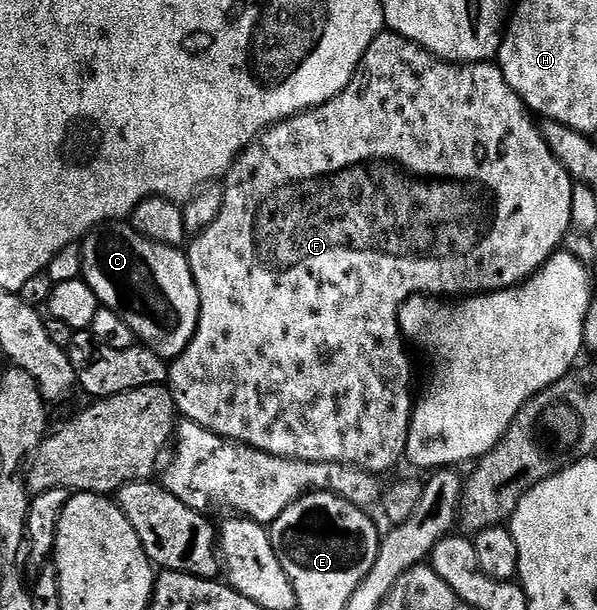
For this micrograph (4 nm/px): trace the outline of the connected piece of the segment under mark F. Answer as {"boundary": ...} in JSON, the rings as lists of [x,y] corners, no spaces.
{"boundary":[[[382,30],[371,42],[371,46],[365,52],[364,60],[357,67],[357,73],[354,74],[351,82],[339,95],[331,98],[325,104],[320,104],[317,108],[311,108],[299,116],[291,116],[287,120],[281,120],[271,128],[266,128],[237,157],[237,161],[231,165],[224,177],[223,183],[225,185],[225,197],[219,218],[215,218],[215,222],[211,222],[211,226],[207,226],[207,230],[203,230],[197,236],[192,237],[187,248],[191,274],[195,278],[195,286],[199,290],[199,322],[195,334],[183,350],[183,354],[169,364],[167,387],[173,396],[173,404],[184,419],[195,422],[215,434],[224,436],[226,440],[235,440],[238,444],[245,444],[248,448],[258,448],[261,452],[288,460],[350,464],[374,474],[382,474],[381,472],[395,467],[397,463],[402,463],[407,446],[409,423],[413,417],[413,405],[415,403],[413,364],[409,361],[410,349],[407,347],[405,337],[401,335],[401,327],[399,326],[399,310],[403,306],[403,302],[422,294],[438,298],[472,298],[478,294],[502,292],[504,288],[513,288],[516,284],[523,284],[532,277],[533,273],[539,272],[541,267],[553,257],[553,253],[562,247],[565,236],[572,229],[571,200],[575,181],[567,169],[558,162],[554,152],[547,146],[534,113],[526,108],[525,103],[519,98],[519,94],[515,94],[515,90],[511,90],[511,86],[507,82],[507,78],[501,73],[500,67],[493,62],[466,64],[464,62],[438,60],[425,48],[419,47],[415,42],[403,38],[399,33],[392,30]]]}

